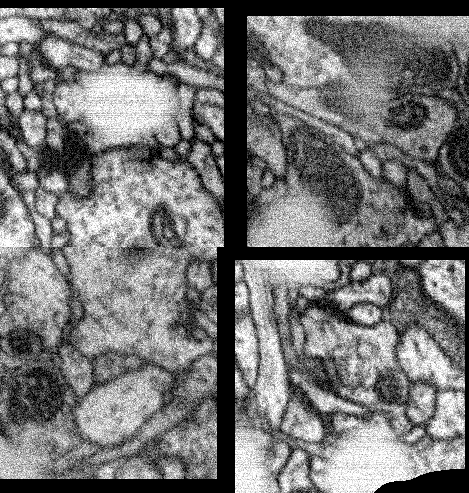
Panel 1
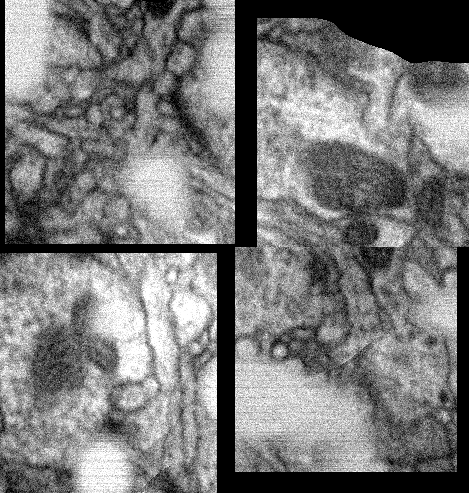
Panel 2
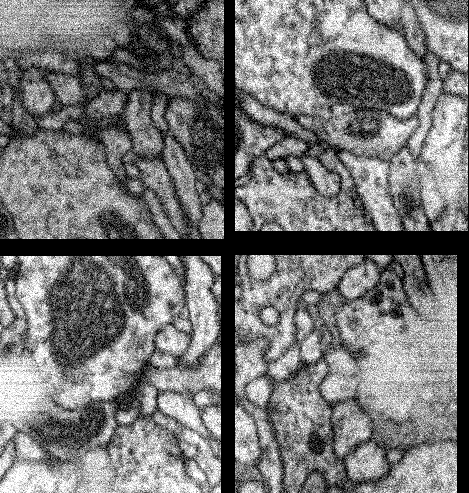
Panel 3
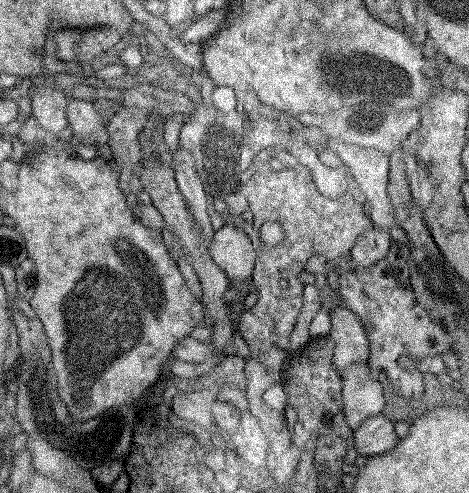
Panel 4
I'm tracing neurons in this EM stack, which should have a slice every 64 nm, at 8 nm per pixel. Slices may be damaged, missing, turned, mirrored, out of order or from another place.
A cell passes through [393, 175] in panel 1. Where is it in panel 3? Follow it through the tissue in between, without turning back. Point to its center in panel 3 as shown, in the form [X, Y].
[327, 183]

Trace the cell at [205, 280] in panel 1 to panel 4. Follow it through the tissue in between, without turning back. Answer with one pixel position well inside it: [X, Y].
[191, 351]

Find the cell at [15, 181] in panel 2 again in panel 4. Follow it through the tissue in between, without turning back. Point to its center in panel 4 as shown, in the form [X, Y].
[50, 104]

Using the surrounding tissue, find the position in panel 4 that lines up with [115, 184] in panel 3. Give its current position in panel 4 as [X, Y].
[128, 211]

